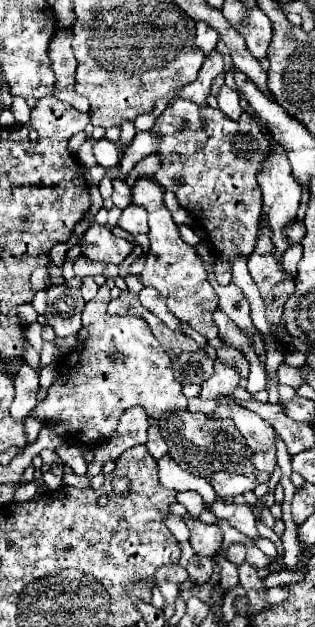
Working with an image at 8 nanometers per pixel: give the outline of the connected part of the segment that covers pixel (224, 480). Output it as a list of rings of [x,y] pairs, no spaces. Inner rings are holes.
[[[219,471],[209,477],[209,483],[213,485],[213,489],[217,491],[219,497],[233,497],[233,495],[241,495],[245,491],[253,491],[257,487],[257,477]]]

